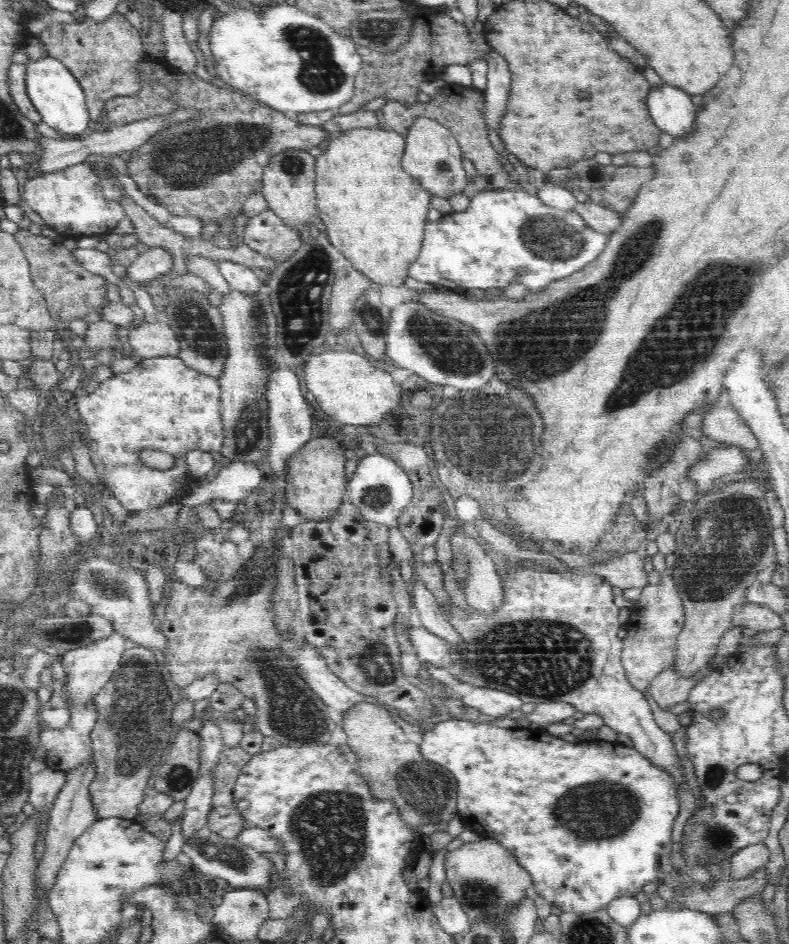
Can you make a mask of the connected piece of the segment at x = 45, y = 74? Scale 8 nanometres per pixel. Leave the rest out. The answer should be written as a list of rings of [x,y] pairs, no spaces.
[[[50,56],[26,63],[25,85],[35,109],[40,113],[41,121],[59,132],[69,136],[83,136],[88,133],[91,118],[87,109],[85,92],[76,77],[55,58]]]

